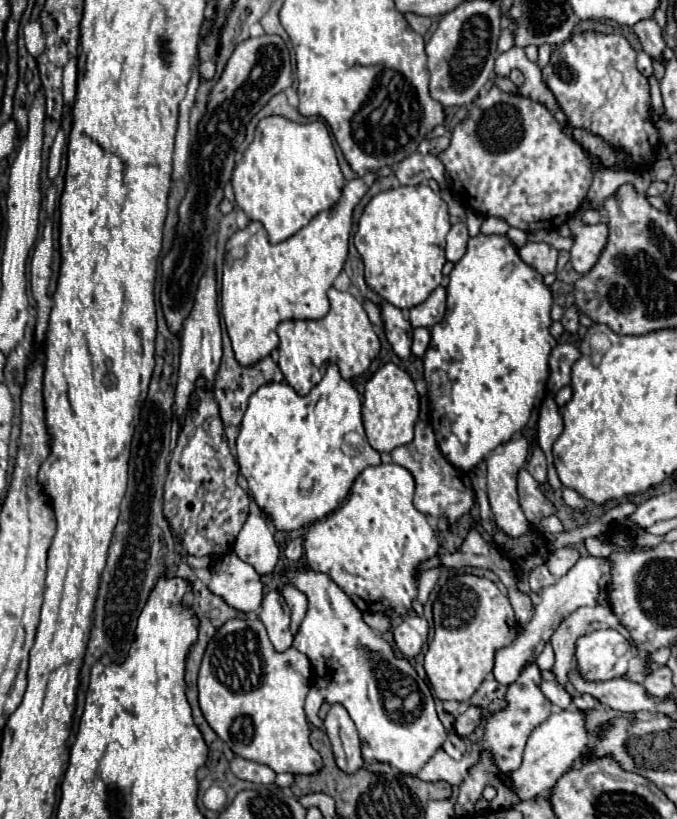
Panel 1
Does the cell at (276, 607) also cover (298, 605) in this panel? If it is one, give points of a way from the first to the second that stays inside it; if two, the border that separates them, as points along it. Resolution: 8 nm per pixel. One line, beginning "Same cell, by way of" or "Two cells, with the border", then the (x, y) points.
Two cells, with the border (283, 597), (285, 598), (285, 601), (287, 602), (289, 609), (291, 610), (290, 632), (294, 636)

